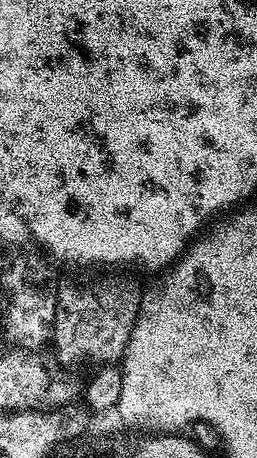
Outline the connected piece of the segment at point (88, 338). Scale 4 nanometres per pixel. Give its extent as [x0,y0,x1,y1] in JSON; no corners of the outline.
[50,277,142,365]

